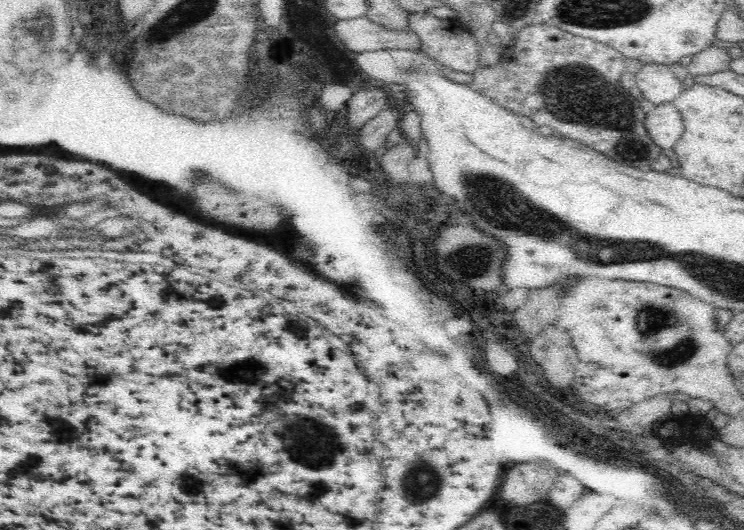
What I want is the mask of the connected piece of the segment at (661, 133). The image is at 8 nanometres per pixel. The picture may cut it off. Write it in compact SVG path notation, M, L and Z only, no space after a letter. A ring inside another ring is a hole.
M646 99L640 100L645 112L645 127L649 137L662 149L673 148L683 133L683 118L673 102L656 106Z

